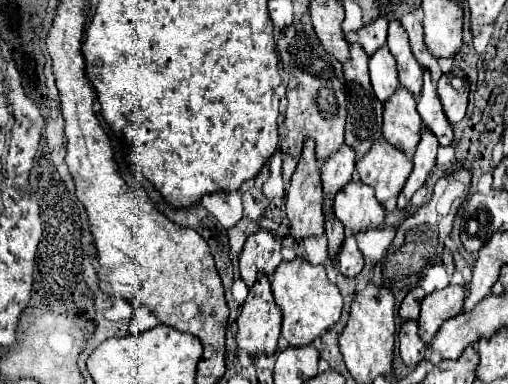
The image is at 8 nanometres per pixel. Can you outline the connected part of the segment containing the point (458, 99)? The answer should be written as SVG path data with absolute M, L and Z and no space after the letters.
M442 74L442 78L438 80L438 96L442 100L446 118L450 120L450 124L456 124L464 118L466 114L466 106L468 106L468 88L456 90L450 84L450 76Z

